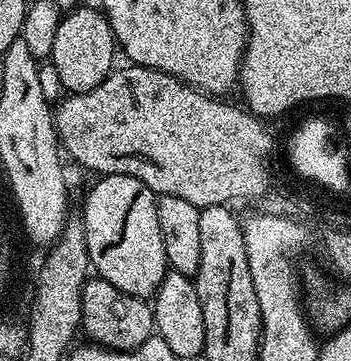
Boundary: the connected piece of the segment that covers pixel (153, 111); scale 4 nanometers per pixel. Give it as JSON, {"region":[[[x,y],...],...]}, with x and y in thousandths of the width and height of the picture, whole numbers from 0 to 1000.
{"region":[[[359,177],[359,191],[325,188],[311,216],[282,241],[271,241],[245,258],[197,258],[160,294],[157,343],[162,349],[162,388],[171,410],[188,427],[197,424],[242,468],[256,468],[265,485],[325,479],[328,485],[373,485],[396,496],[436,532],[439,540],[510,540],[510,551],[533,551],[533,562],[556,562],[567,582],[615,568],[652,568],[672,546],[744,546],[766,524],[766,443],[778,435],[778,380],[746,327],[709,310],[707,299],[684,288],[650,291],[641,274],[575,258],[573,249],[513,224],[507,213],[490,213],[484,202],[467,202],[450,191],[422,191],[405,180]]]}

